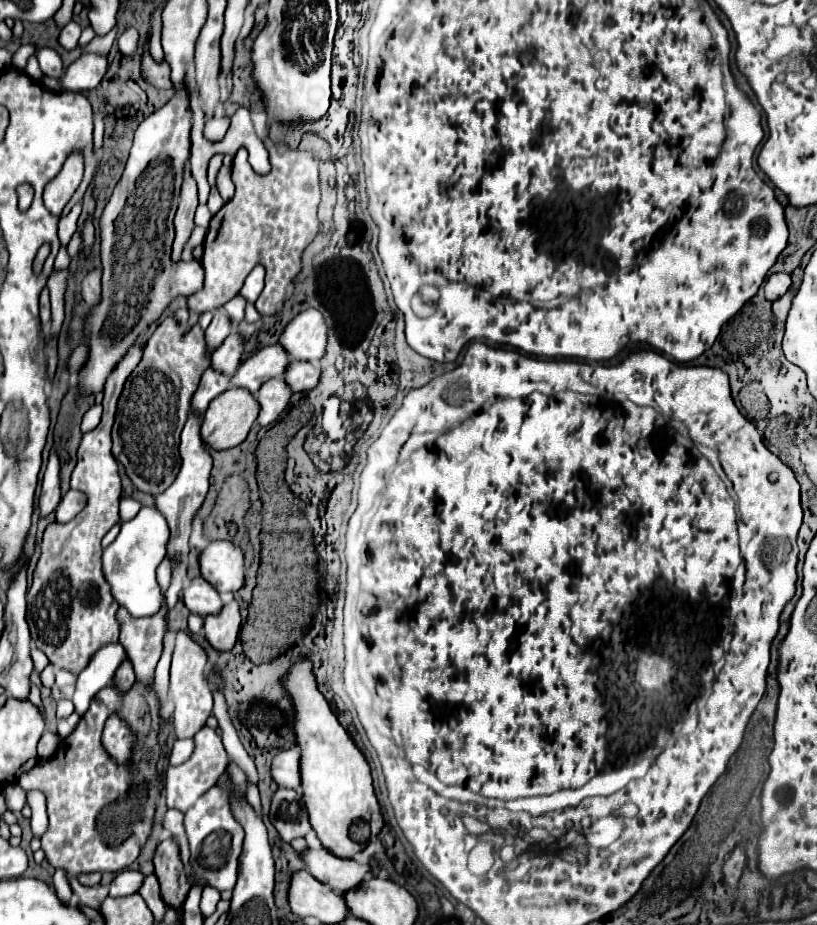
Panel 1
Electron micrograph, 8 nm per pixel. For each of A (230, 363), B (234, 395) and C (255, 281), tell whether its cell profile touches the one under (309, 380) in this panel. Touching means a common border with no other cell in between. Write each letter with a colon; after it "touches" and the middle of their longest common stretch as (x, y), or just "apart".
A: apart
B: apart
C: apart

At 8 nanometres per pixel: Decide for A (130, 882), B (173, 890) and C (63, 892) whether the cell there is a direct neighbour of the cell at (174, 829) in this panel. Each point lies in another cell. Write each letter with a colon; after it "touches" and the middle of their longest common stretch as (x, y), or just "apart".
A: apart
B: touches (176, 845)
C: apart

